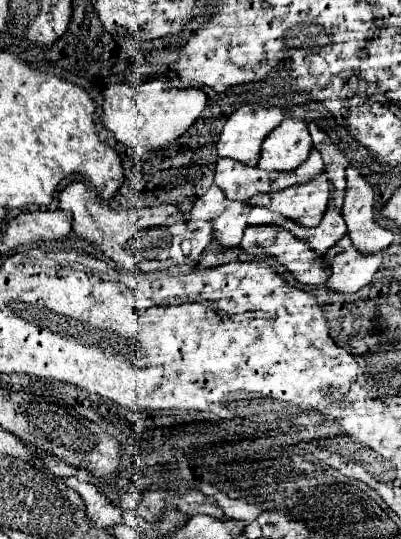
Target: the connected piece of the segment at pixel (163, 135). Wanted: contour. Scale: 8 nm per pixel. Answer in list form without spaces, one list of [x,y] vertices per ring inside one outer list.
[[[162,76],[156,80],[148,80],[142,86],[126,86],[126,84],[112,84],[104,92],[104,106],[102,106],[102,124],[106,130],[114,134],[114,138],[132,148],[138,158],[146,152],[166,150],[174,144],[200,116],[206,106],[206,94],[198,88],[170,88],[162,90]]]

